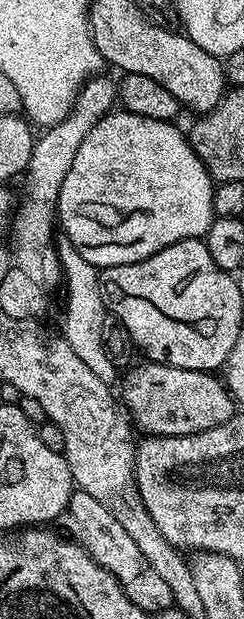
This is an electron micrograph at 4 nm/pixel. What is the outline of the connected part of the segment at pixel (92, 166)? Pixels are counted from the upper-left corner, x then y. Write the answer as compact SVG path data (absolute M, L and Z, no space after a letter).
M111 111L100 118L96 127L92 127L92 131L88 131L88 135L84 135L84 143L80 143L80 151L76 151L76 159L72 159L72 167L68 167L68 171L64 175L64 187L60 187L56 210L57 224L60 226L61 232L62 229L66 232L67 239L74 244L74 249L78 252L75 254L81 260L97 265L99 270L103 270L113 265L127 265L143 261L172 243L205 238L208 227L215 219L212 199L216 183L208 175L204 163L200 163L196 151L192 151L189 136L183 130L181 133L176 126L174 121L161 121L125 111Z

